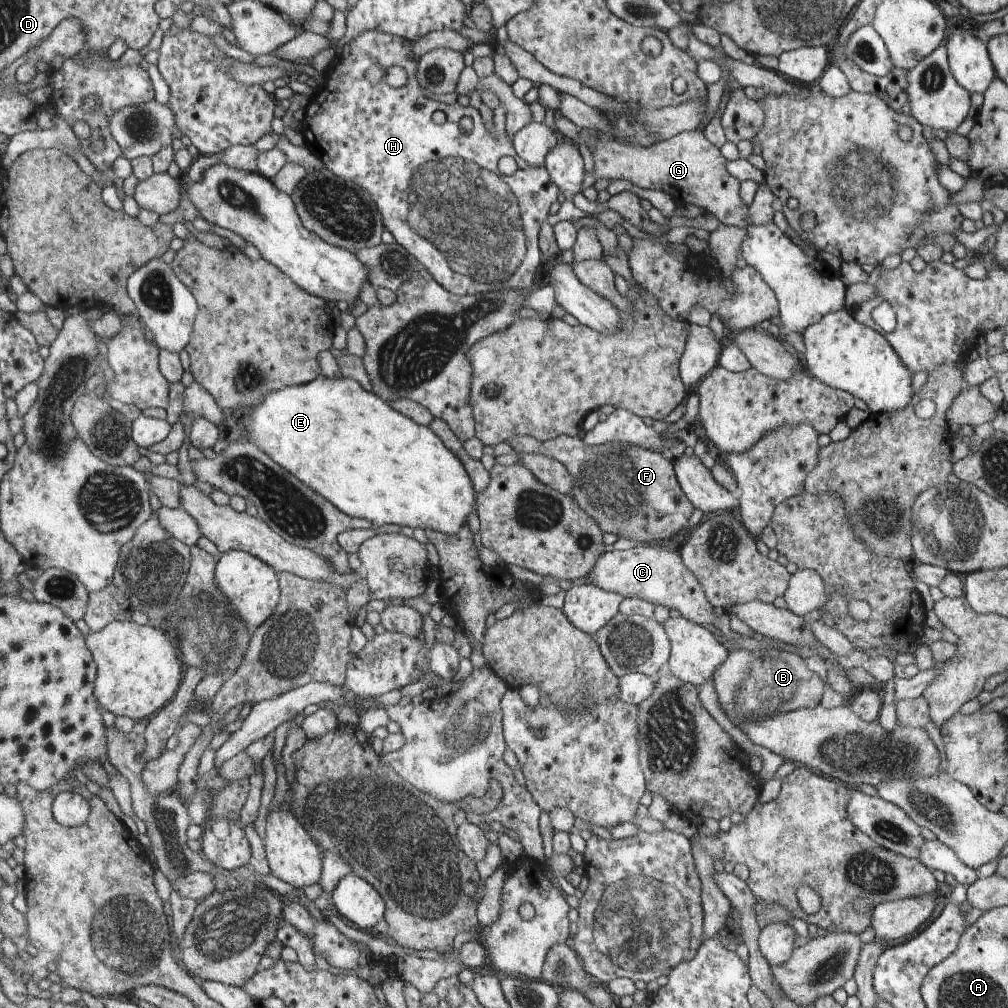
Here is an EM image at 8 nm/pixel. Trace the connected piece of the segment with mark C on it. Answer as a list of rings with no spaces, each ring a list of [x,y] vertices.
[[[646,544],[625,551],[614,549],[602,556],[595,568],[588,574],[592,584],[626,597],[638,597],[662,605],[675,608],[682,616],[703,626],[712,626],[716,620],[713,606],[708,602],[702,585],[686,566],[678,550]]]

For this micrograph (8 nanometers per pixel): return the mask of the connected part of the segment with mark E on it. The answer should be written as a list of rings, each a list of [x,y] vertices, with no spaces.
[[[320,374],[318,379],[303,385],[294,385],[283,389],[267,392],[263,399],[248,410],[242,410],[232,417],[239,419],[246,430],[249,442],[254,443],[263,450],[274,462],[282,468],[293,473],[305,485],[314,489],[320,496],[331,501],[336,508],[351,517],[358,517],[372,521],[376,528],[384,524],[398,524],[398,526],[409,526],[410,528],[433,528],[438,532],[456,534],[467,522],[468,515],[475,511],[475,489],[472,488],[471,477],[467,469],[463,467],[460,460],[442,443],[442,438],[428,425],[418,424],[411,417],[404,416],[394,406],[373,391],[368,392],[354,379],[348,377],[332,378]]]

